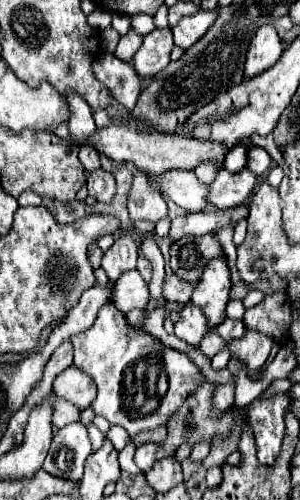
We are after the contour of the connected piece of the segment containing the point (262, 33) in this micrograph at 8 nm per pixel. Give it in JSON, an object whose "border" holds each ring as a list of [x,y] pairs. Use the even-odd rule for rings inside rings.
{"border":[[[261,25],[249,41],[245,75],[255,77],[255,75],[267,71],[269,67],[273,67],[277,63],[281,53],[283,53],[283,41],[277,35],[275,27],[273,25]]]}

